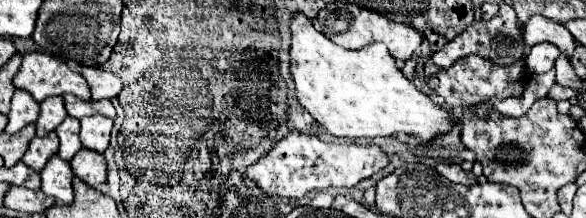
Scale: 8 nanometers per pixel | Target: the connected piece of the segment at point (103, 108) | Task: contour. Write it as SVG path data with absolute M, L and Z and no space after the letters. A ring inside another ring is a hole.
M64 95L64 105L66 105L68 115L76 117L76 119L90 117L90 115L104 115L110 119L116 117L116 109L108 99L104 99L104 101L82 101L82 99L76 99L74 95Z

